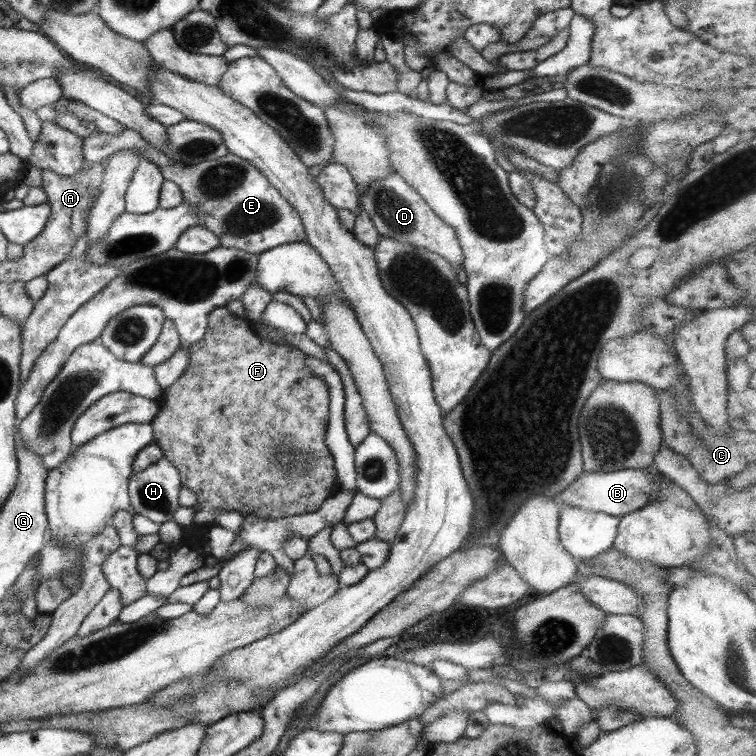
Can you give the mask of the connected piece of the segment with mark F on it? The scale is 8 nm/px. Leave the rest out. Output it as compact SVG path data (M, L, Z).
M226 307L214 308L207 315L207 326L204 336L197 340L196 344L187 349L187 366L183 368L181 376L162 391L158 402L157 414L151 419L153 440L171 464L178 470L180 484L195 493L197 512L193 514L193 526L191 530L185 531L183 528L182 538L187 540L187 544L195 549L205 546L202 532L215 525L215 515L217 511L237 511L241 518L281 518L293 515L310 513L319 508L326 498L339 492L336 484L336 473L334 468L333 456L325 446L325 429L327 429L328 406L329 406L329 387L321 377L317 377L309 371L305 365L303 354L296 354L290 346L276 346L260 338L253 330L253 325L246 319L239 318L229 312Z

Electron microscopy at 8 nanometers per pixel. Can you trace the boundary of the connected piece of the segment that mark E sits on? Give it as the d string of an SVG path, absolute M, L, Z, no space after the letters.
M125 126L117 134L93 132L81 137L81 152L87 163L103 161L119 150L135 150L151 163L155 163L161 171L161 178L179 187L183 204L194 208L198 225L209 230L221 248L235 248L258 255L281 244L306 241L299 214L247 160L228 152L225 156L204 160L199 164L180 165L165 158L161 151L144 141L137 131Z

